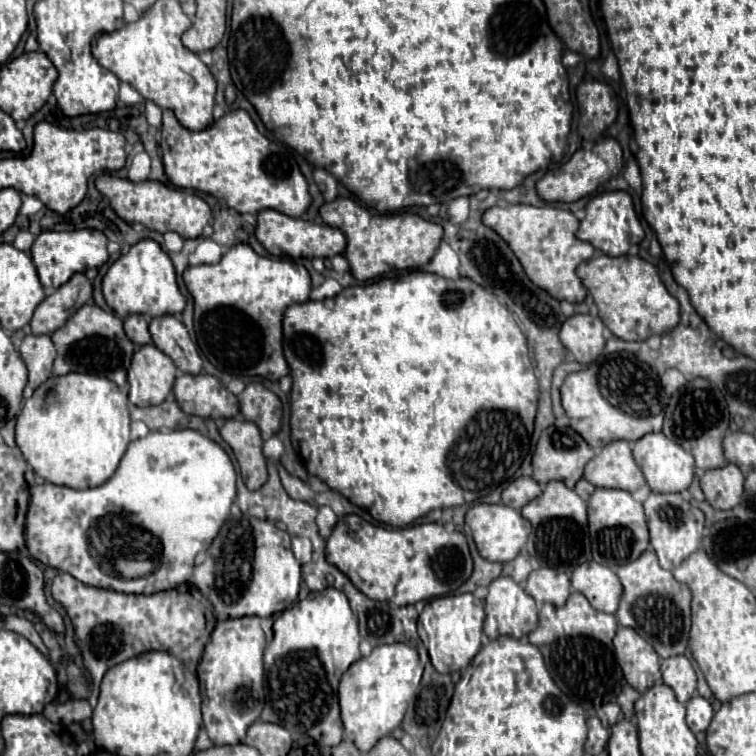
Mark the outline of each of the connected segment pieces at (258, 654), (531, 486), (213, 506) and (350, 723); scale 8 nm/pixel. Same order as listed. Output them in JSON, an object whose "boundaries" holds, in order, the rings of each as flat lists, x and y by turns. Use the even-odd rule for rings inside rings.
{"boundaries":[[[258,616,240,617,240,619,228,619,222,623,216,623,212,637,204,649,204,655,198,663,198,679,202,689,202,717,204,717,204,729,214,745,236,745,244,739,248,725,252,725,264,707,264,682,265,671,262,663,262,655,267,644,273,637,273,619]],[[518,477,502,491,502,503,512,509,522,509,522,505,538,497,538,493,542,493,542,489,532,477]],[[132,413,130,426,130,445,114,477,110,477,110,481,104,485,82,491,52,483,30,487,32,497,26,515,26,547,36,561,66,571,86,585,122,593,152,595,190,579,196,555,210,547,212,539,218,535,218,529,230,515,232,503,236,499,236,473,226,451,198,431,176,429,168,433,148,433,148,427,142,421,134,421],[118,559,152,561,154,571,144,577,120,579,120,575,114,571]],[[404,643,378,645,368,657,358,659,340,679,338,699,346,739,352,741,360,753,368,753,382,737,390,735,406,713,408,697,414,693,412,677,418,667,416,649]]]}

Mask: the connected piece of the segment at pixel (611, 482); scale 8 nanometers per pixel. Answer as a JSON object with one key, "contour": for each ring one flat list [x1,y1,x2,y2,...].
{"contour":[[628,441,606,443,602,451,586,463,584,479,596,487,614,487,630,493,646,485,640,467,632,459]]}

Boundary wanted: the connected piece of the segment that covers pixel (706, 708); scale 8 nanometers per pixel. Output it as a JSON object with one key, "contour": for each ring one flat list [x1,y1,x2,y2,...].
{"contour":[[694,695,688,703,686,703,686,723,688,727,694,731,694,733,700,733,700,731,706,731,710,721,712,721,712,705,700,697,700,695]]}

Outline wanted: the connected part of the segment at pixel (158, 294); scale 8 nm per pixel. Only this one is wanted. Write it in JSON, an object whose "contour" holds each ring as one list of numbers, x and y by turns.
{"contour":[[142,239,128,249,128,253,120,255,102,279,102,295,110,309,116,311,118,317,126,317,130,313,160,317,160,315,176,315,182,313,186,301,178,291,176,273,170,257,162,251,162,247,152,239]]}

